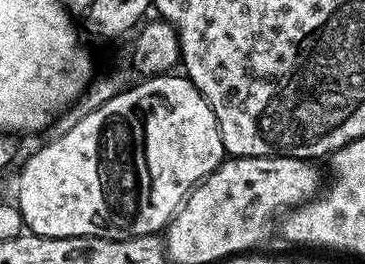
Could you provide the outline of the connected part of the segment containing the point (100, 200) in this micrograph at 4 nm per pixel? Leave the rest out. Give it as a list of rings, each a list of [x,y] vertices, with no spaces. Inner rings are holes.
[[[168,72],[144,77],[136,86],[130,86],[120,90],[117,96],[113,96],[93,112],[81,116],[81,120],[77,120],[77,124],[73,124],[69,132],[55,136],[52,142],[45,143],[40,150],[35,150],[28,156],[27,163],[19,170],[17,205],[23,217],[23,225],[30,233],[46,238],[108,238],[109,240],[158,235],[166,231],[167,225],[183,207],[183,201],[191,194],[192,188],[199,185],[205,176],[209,176],[223,163],[225,151],[221,132],[217,128],[217,116],[213,116],[213,108],[209,108],[205,96],[197,92],[197,88],[186,76],[179,72]]]

